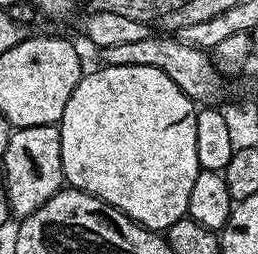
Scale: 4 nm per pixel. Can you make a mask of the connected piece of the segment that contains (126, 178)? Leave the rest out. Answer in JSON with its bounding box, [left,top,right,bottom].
[58,66,200,233]

